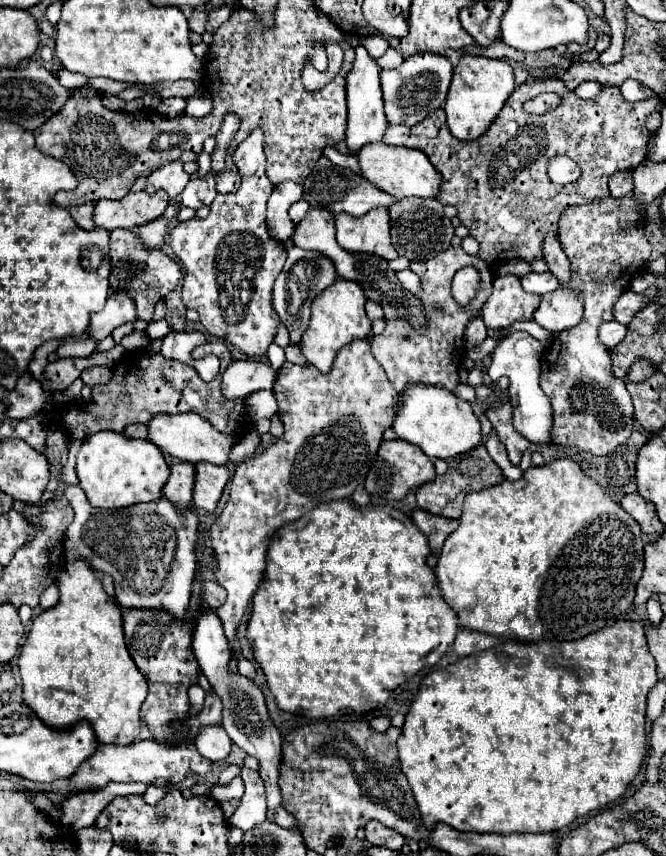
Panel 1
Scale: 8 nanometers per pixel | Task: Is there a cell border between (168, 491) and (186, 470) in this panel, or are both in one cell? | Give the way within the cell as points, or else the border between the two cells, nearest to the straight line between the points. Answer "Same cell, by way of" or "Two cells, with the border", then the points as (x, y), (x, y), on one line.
Same cell, by way of (178, 480)

